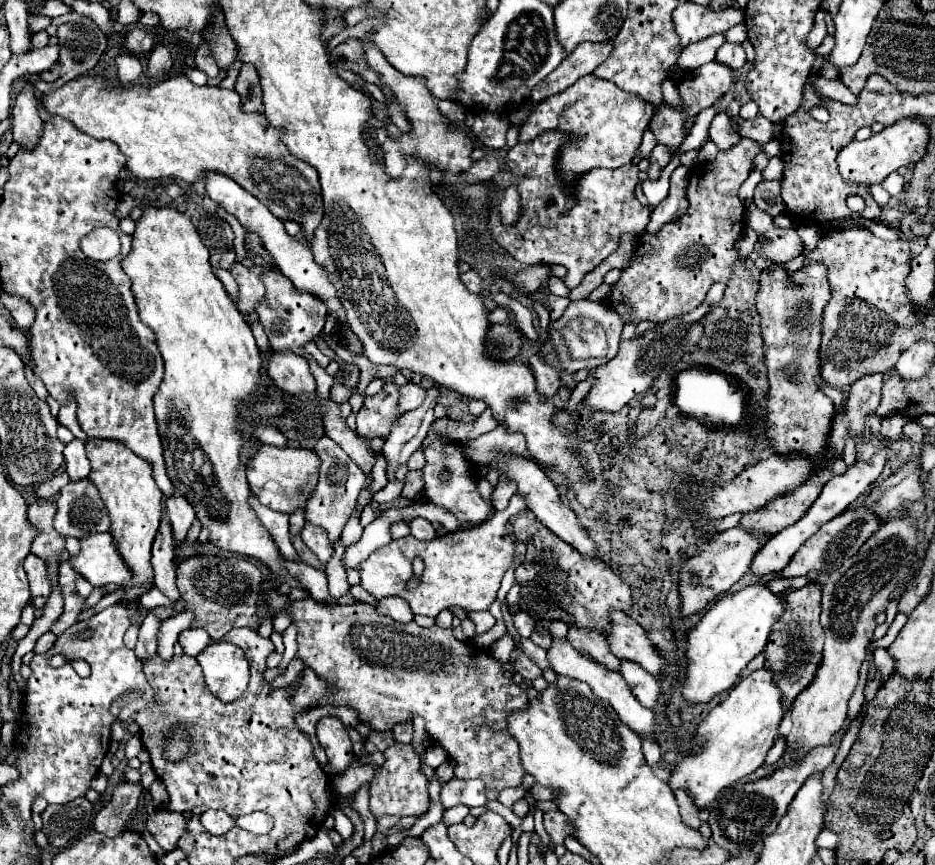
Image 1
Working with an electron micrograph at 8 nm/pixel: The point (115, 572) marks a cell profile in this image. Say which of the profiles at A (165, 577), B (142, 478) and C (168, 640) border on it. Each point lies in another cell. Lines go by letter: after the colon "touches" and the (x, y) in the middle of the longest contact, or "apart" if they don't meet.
A: apart
B: touches (123, 557)
C: apart

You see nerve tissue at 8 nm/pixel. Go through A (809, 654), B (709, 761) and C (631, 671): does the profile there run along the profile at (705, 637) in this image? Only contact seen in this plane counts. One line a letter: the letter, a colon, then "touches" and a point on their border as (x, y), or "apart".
A: touches (776, 621)
B: touches (735, 684)
C: apart

